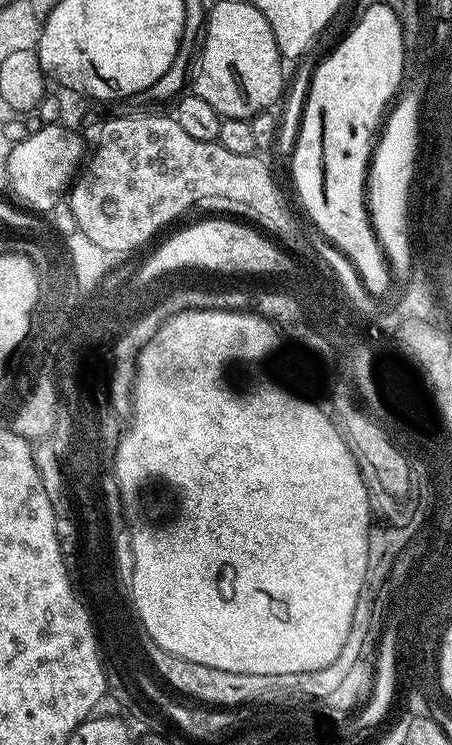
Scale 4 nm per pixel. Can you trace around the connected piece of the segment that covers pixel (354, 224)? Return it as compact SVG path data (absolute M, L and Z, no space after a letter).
M376 2L376 4L370 5L369 8L361 14L360 21L358 21L357 24L349 30L348 37L346 37L345 40L342 41L341 44L338 45L337 48L334 49L333 52L330 53L329 56L326 57L320 65L317 66L316 73L314 73L312 76L312 85L310 85L308 88L308 101L306 101L304 104L304 117L302 117L300 120L300 133L298 133L296 136L296 149L293 150L292 160L290 160L290 167L292 167L295 170L295 172L298 173L294 185L295 195L298 197L299 207L304 207L305 214L308 215L310 219L312 219L312 223L310 223L311 227L319 231L321 235L333 245L333 247L335 247L344 254L345 258L348 259L356 268L356 272L360 276L360 280L364 284L364 287L366 287L367 291L372 294L374 294L378 290L384 289L384 283L386 283L386 278L384 277L384 264L382 263L382 261L380 261L380 252L376 252L376 244L372 244L372 235L368 233L368 224L364 224L364 208L360 208L360 176L364 176L364 156L368 156L368 140L372 136L372 124L376 124L376 116L380 116L380 108L384 108L384 100L388 100L388 92L392 92L392 88L396 88L396 76L400 76L400 39L406 36L405 25L403 23L402 25L400 25L400 20L401 17L398 15L398 13L396 13L390 6L386 6L382 2Z

